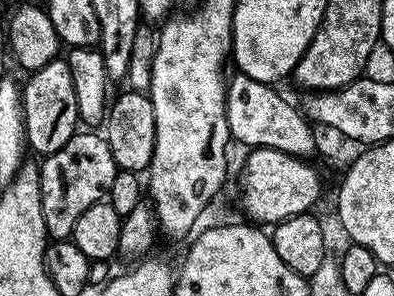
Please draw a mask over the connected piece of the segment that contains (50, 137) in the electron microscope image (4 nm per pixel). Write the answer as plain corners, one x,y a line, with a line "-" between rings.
62,58
48,62
42,68
33,69
27,76
30,77
26,80
26,88
21,89
26,144
31,153
39,152
34,154
45,158
51,156
56,150
60,150
60,146
67,144
74,133
79,131
76,90
67,61

